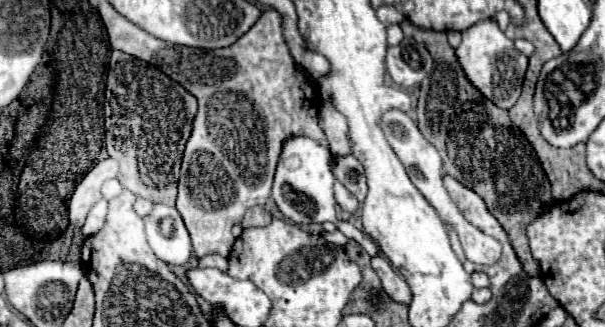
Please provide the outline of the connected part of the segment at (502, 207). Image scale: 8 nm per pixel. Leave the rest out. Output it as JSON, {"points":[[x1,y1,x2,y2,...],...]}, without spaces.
{"points":[[403,21,401,29,405,37,425,41,425,47,433,57,433,73,421,83,417,125,423,137,439,151,443,159,443,175,455,177,485,201,491,215,505,229,525,273,531,277,539,275,539,263,529,251,525,227,539,209,553,203,553,195,533,147,525,135,513,127,507,111,489,103,489,99,467,81,445,33,419,29,409,21]]}

